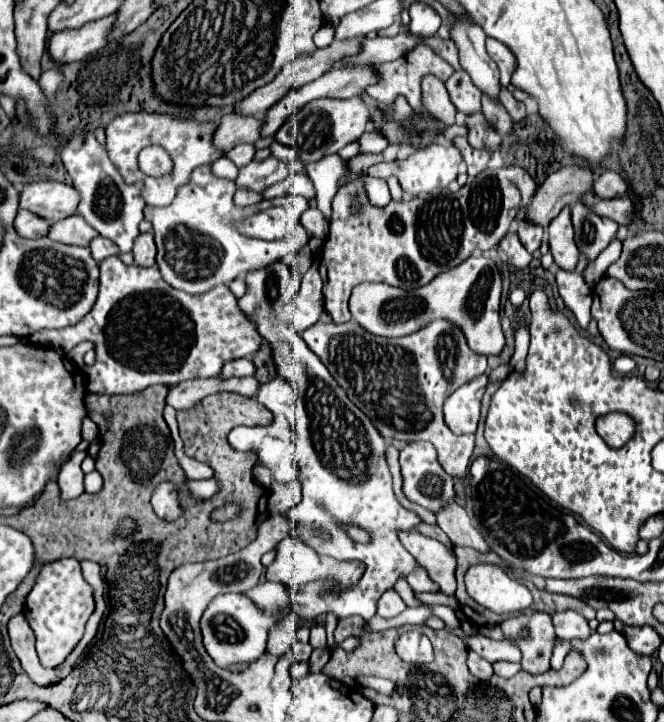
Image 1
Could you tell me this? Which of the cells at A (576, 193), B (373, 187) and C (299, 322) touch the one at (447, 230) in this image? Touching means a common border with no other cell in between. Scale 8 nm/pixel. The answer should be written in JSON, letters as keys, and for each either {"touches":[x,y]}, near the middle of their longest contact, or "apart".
{"A":{"touches":[532,198]},"B":{"touches":[380,206]},"C":{"touches":[322,296]}}

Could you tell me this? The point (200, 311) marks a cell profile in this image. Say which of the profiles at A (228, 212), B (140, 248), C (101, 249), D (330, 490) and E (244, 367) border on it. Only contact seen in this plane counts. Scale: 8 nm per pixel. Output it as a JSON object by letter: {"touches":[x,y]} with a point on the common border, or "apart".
{"A":{"touches":[182,290]},"B":{"touches":[144,266]},"C":{"touches":[107,257]},"D":{"touches":[250,319]},"E":{"touches":[232,360]}}

